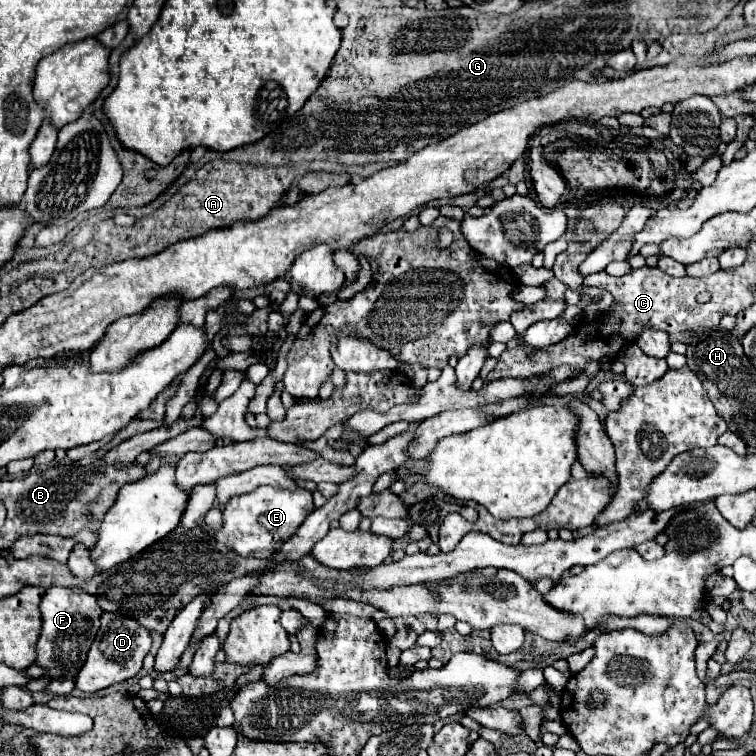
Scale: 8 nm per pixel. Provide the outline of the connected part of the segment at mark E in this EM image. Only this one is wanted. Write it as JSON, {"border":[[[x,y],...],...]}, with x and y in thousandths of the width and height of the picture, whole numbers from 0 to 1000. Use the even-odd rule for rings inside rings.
{"border":[[[344,643],[328,653],[320,656],[310,656],[304,659],[304,664],[299,667],[296,677],[294,677],[294,698],[288,704],[283,704],[283,712],[294,720],[299,720],[304,728],[310,728],[315,735],[336,735],[336,738],[354,738],[362,728],[368,728],[373,722],[373,717],[378,712],[384,712],[394,696],[402,690],[402,685],[415,675],[414,653],[407,648],[394,646],[389,651],[384,648],[362,648],[360,643]]]}

